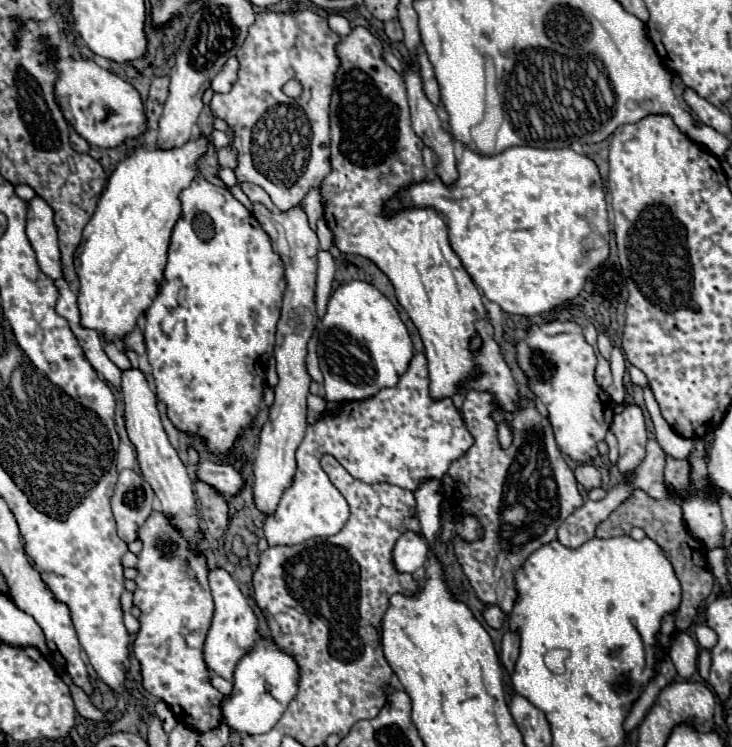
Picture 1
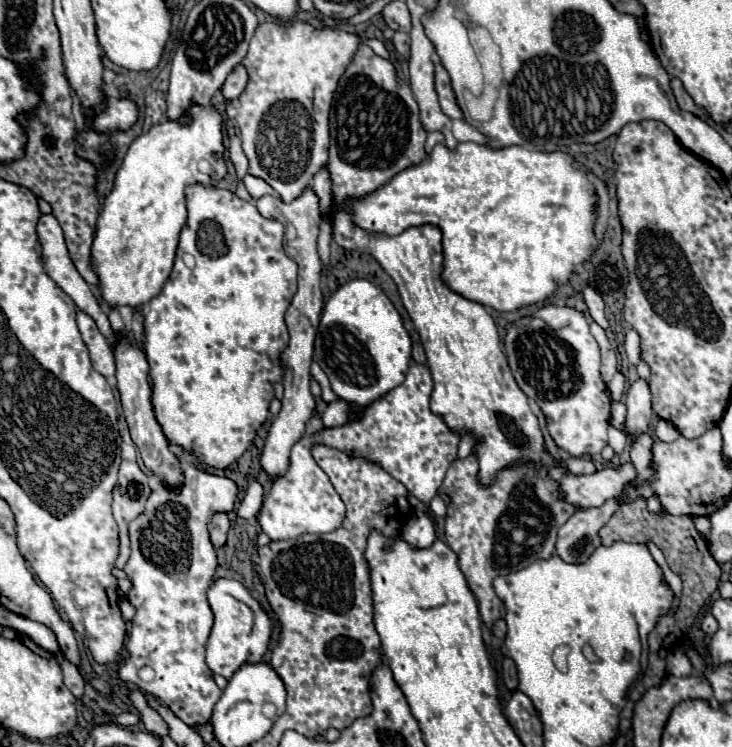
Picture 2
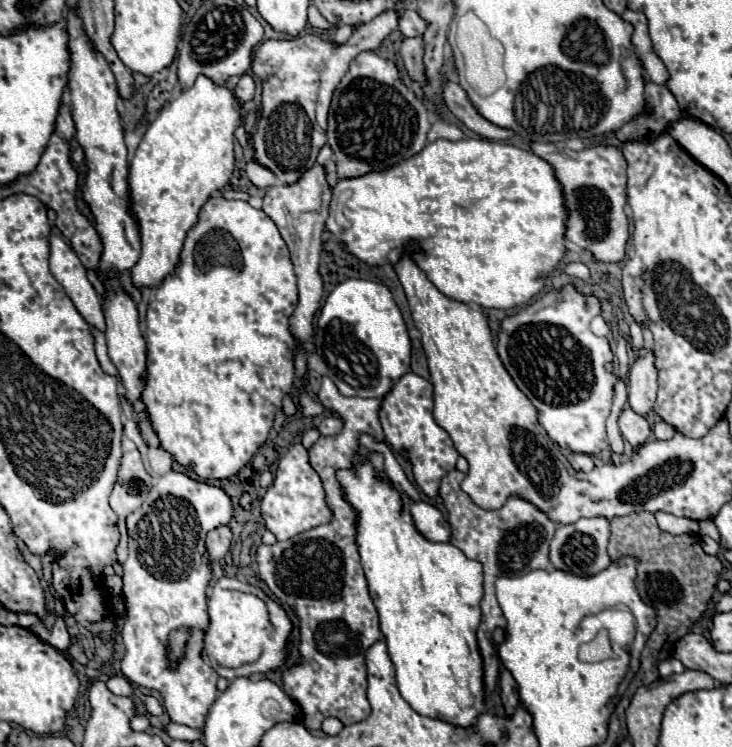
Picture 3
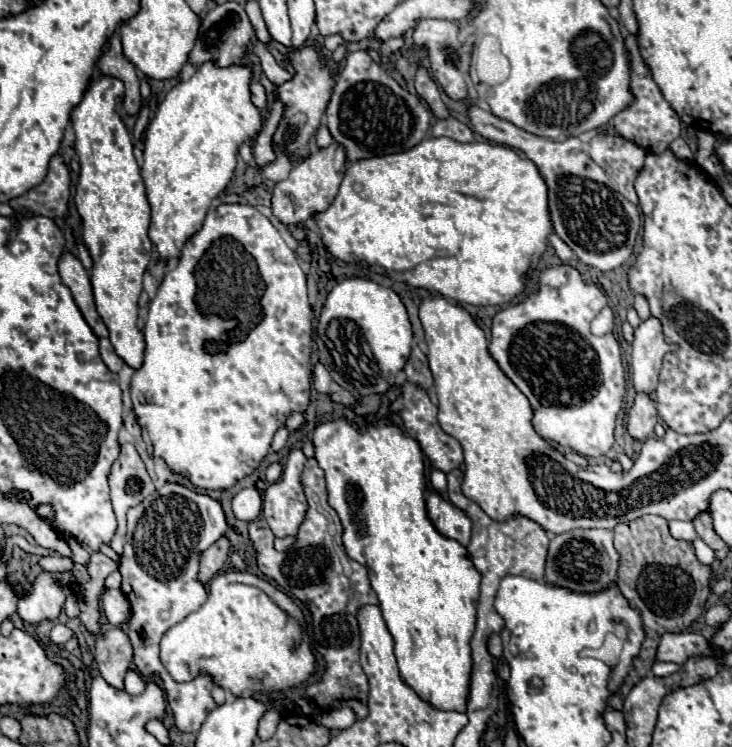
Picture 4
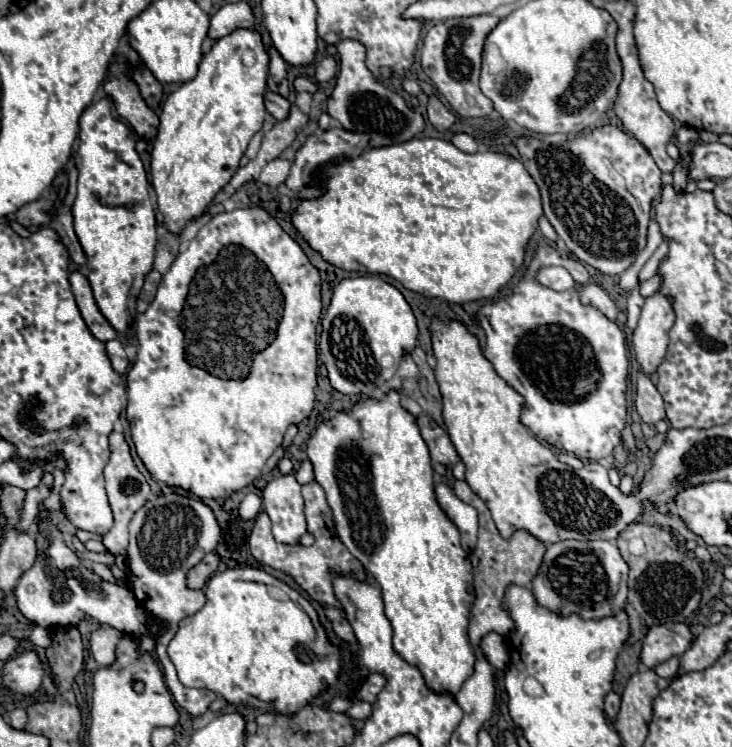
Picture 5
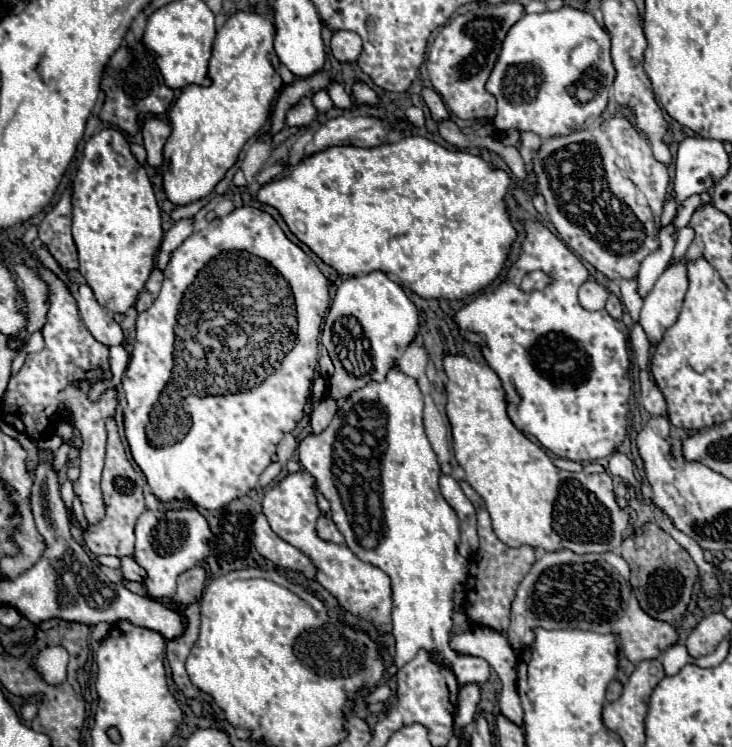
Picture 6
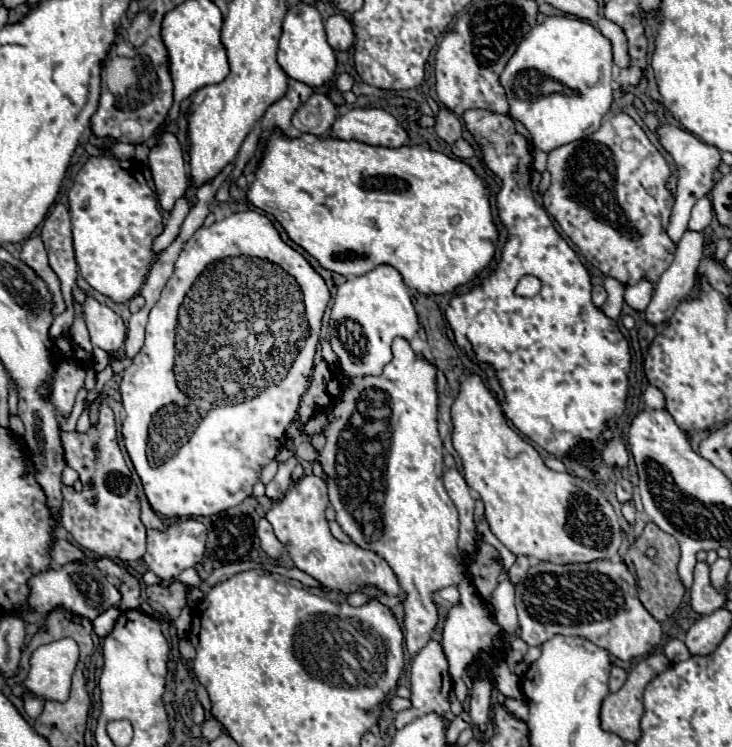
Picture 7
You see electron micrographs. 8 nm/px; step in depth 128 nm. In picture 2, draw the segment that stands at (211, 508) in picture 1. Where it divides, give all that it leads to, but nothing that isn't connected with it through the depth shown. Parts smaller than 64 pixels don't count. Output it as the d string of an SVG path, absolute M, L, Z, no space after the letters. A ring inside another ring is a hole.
M216 512L216 514L212 516L212 520L210 520L208 530L210 530L210 540L212 540L212 544L214 544L216 548L224 546L224 542L226 542L226 534L228 534L228 530L230 530L228 514Z

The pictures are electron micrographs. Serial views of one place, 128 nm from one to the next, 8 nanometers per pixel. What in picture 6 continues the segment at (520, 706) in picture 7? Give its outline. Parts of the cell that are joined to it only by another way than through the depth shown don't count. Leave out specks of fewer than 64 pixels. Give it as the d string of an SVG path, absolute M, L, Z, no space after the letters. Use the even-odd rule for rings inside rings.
M472 626L462 634L454 634L450 640L450 646L460 652L460 654L472 654L472 656L480 656L484 658L492 670L496 670L496 674L502 680L502 696L500 696L500 710L502 714L512 720L514 724L522 724L522 708L520 708L520 698L516 694L516 654L512 650L512 646L508 644L506 636L492 630L492 628L484 628L484 626Z

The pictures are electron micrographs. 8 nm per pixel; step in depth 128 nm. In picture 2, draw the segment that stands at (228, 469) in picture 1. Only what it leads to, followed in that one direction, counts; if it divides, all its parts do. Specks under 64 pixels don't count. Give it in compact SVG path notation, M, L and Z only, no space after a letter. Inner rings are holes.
M190 464L184 468L184 488L180 488L180 492L168 492L168 488L164 488L162 484L150 494L146 502L146 512L130 524L132 554L124 570L132 582L128 600L136 608L136 616L132 618L130 636L126 640L126 650L130 652L130 658L120 666L118 674L124 682L134 682L140 690L164 702L188 726L200 726L210 722L214 704L222 696L222 690L212 680L212 670L204 660L204 646L214 620L210 604L206 600L206 590L218 566L216 550L208 536L208 522L214 512L230 512L234 508L236 494L238 486L234 480L210 474Z

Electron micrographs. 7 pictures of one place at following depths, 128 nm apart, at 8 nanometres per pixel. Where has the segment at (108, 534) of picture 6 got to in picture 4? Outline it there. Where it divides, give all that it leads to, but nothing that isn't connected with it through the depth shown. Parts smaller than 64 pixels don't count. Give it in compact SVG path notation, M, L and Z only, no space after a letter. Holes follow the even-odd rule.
M124 444L118 460L114 462L110 476L110 498L114 514L118 518L118 530L112 540L112 548L122 554L126 540L126 512L128 508L140 504L146 496L154 492L154 484L144 468L144 462L132 444Z

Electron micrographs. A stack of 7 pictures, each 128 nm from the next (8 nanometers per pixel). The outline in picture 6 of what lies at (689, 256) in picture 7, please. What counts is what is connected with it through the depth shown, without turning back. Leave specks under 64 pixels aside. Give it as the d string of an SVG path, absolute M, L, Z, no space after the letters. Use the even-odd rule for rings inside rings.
M678 262L656 280L654 288L644 298L640 324L652 346L658 346L664 332L676 322L686 290L688 278L684 276L684 262Z

